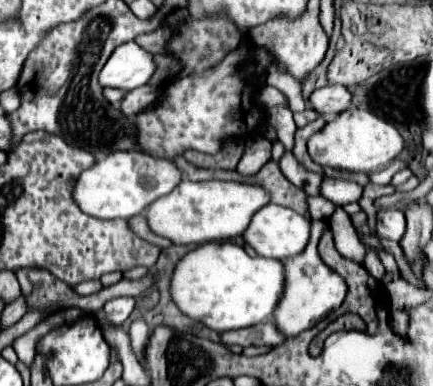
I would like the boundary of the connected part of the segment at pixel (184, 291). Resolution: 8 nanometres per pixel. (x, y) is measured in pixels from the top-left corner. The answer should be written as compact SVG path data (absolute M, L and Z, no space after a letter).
M215 241L185 253L171 275L171 299L179 311L209 329L223 333L271 319L283 291L283 265L277 259L249 257L241 245Z

